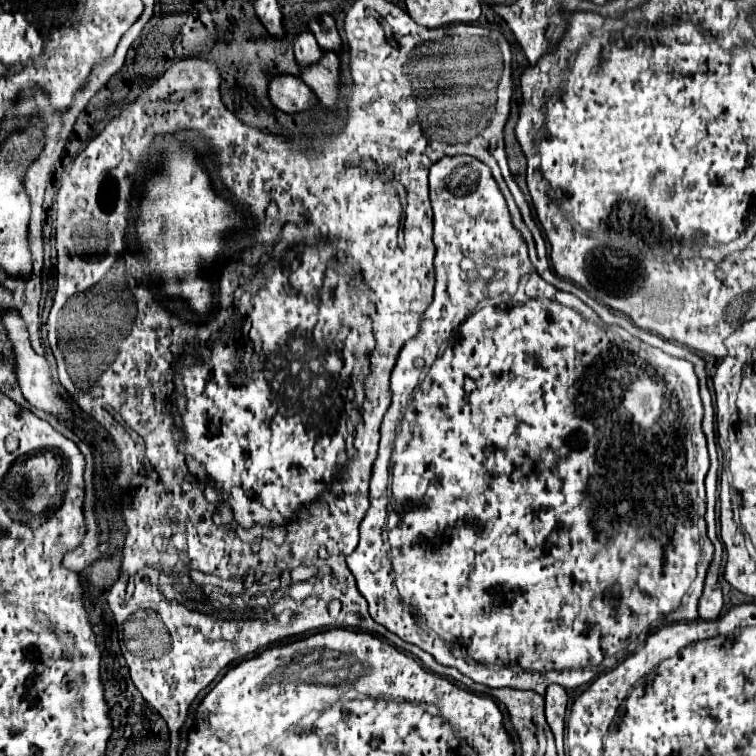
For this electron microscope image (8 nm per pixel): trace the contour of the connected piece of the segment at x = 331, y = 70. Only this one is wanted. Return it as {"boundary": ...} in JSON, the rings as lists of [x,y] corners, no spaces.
{"boundary":[[[324,53],[320,63],[302,69],[300,79],[316,93],[316,97],[326,109],[336,111],[340,87],[340,61],[334,53]]]}

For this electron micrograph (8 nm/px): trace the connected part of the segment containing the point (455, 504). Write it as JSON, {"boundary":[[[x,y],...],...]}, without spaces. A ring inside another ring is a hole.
{"boundary":[[[454,155],[454,157],[444,157],[444,159],[440,159],[440,161],[438,161],[438,163],[434,163],[434,165],[432,165],[432,167],[430,167],[430,199],[432,199],[432,209],[434,209],[434,245],[436,245],[436,257],[434,257],[434,271],[436,271],[436,289],[434,289],[434,301],[432,301],[432,303],[430,303],[430,307],[428,307],[428,309],[426,309],[426,311],[424,311],[424,315],[422,315],[422,327],[420,327],[420,329],[418,329],[418,337],[414,337],[414,339],[410,339],[410,341],[406,341],[406,343],[404,343],[404,347],[402,347],[402,351],[400,351],[400,355],[398,355],[398,359],[396,359],[396,365],[394,365],[394,369],[392,369],[392,377],[390,377],[390,391],[392,391],[392,403],[390,403],[390,407],[388,407],[388,411],[386,411],[386,415],[384,415],[384,419],[382,419],[382,427],[380,427],[380,435],[382,435],[382,437],[380,437],[380,449],[378,449],[378,457],[376,457],[376,461],[374,461],[374,467],[372,467],[372,481],[370,481],[370,509],[368,509],[368,513],[366,513],[366,517],[364,517],[364,521],[362,521],[362,523],[360,523],[360,543],[358,543],[358,547],[356,547],[356,549],[354,549],[354,553],[352,553],[352,555],[348,555],[348,557],[346,557],[346,563],[348,563],[348,569],[350,569],[350,571],[352,571],[352,575],[354,575],[354,577],[356,577],[356,583],[358,583],[358,589],[360,589],[360,593],[364,593],[364,597],[366,597],[366,601],[368,601],[368,605],[370,605],[370,615],[372,615],[372,619],[374,619],[374,621],[376,621],[376,623],[380,623],[380,625],[384,625],[384,627],[386,627],[386,629],[388,629],[388,631],[392,631],[392,633],[396,633],[396,635],[398,635],[398,637],[400,637],[400,639],[404,639],[404,641],[408,641],[408,643],[414,643],[414,645],[418,645],[418,647],[420,647],[420,649],[424,649],[424,651],[428,651],[428,653],[430,653],[430,655],[434,655],[434,659],[438,659],[438,663],[442,663],[442,665],[448,665],[448,667],[456,667],[456,669],[458,669],[458,671],[462,671],[462,673],[464,673],[464,675],[466,675],[466,677],[470,677],[470,679],[472,679],[472,681],[476,681],[476,683],[484,683],[484,685],[488,685],[488,687],[512,687],[512,689],[530,689],[530,691],[536,691],[536,693],[540,693],[540,695],[544,695],[544,693],[546,693],[546,687],[548,687],[548,685],[550,685],[550,683],[558,683],[558,685],[562,685],[562,687],[564,687],[564,689],[574,689],[574,687],[580,687],[580,686],[581,686],[581,685],[584,685],[584,683],[588,683],[588,681],[592,681],[592,679],[596,679],[596,665],[600,665],[600,663],[602,663],[602,659],[606,659],[606,657],[612,657],[612,655],[616,655],[616,653],[618,653],[618,651],[622,651],[622,649],[624,649],[624,647],[626,647],[626,645],[630,645],[630,643],[634,643],[634,641],[636,641],[636,639],[638,639],[638,635],[640,635],[640,633],[642,633],[642,631],[644,631],[644,629],[648,629],[648,627],[650,627],[650,625],[652,625],[652,623],[654,623],[654,621],[660,621],[660,619],[662,619],[662,617],[664,617],[664,615],[666,615],[666,613],[668,613],[668,611],[672,611],[672,613],[674,613],[674,621],[692,621],[692,619],[698,619],[698,599],[700,599],[700,595],[702,595],[702,589],[704,589],[704,581],[702,581],[702,579],[706,579],[706,569],[708,569],[708,567],[710,567],[710,561],[712,561],[712,551],[714,551],[714,547],[712,547],[712,543],[710,543],[710,539],[708,539],[708,537],[706,537],[706,521],[704,521],[704,533],[700,533],[700,521],[702,521],[702,517],[704,517],[704,507],[706,507],[706,493],[704,493],[704,477],[706,477],[706,473],[708,473],[708,467],[710,467],[710,459],[708,459],[708,449],[706,449],[706,437],[704,437],[704,431],[702,431],[702,417],[704,417],[704,407],[702,407],[702,401],[700,401],[700,393],[698,393],[698,377],[696,377],[696,373],[694,373],[694,365],[692,365],[692,363],[690,363],[690,361],[686,361],[686,359],[676,359],[676,357],[672,357],[672,355],[666,355],[666,353],[664,353],[664,351],[660,351],[660,349],[654,349],[654,347],[652,347],[652,345],[646,345],[646,343],[644,343],[644,341],[640,341],[640,339],[636,339],[636,337],[632,337],[632,335],[630,335],[630,333],[626,333],[626,331],[624,331],[624,329],[622,329],[622,327],[614,327],[614,325],[604,325],[604,323],[602,323],[602,319],[598,319],[598,315],[596,315],[596,313],[594,313],[594,311],[592,311],[592,309],[590,309],[590,307],[588,307],[588,309],[586,309],[586,305],[584,305],[584,303],[582,303],[582,301],[580,301],[580,299],[578,299],[578,297],[574,297],[574,295],[572,295],[572,293],[562,293],[562,291],[558,291],[558,289],[556,289],[556,287],[554,287],[554,285],[550,285],[550,283],[546,283],[546,281],[544,281],[544,279],[542,279],[542,277],[540,277],[540,275],[538,275],[538,273],[536,273],[536,269],[534,269],[534,265],[532,265],[532,263],[530,263],[530,257],[528,257],[528,247],[526,247],[526,241],[524,241],[524,237],[522,237],[522,235],[520,235],[520,231],[518,231],[518,229],[516,229],[516,227],[514,227],[514,223],[512,223],[512,217],[510,217],[510,211],[508,211],[508,205],[506,205],[506,199],[504,199],[504,195],[502,195],[502,191],[500,191],[500,187],[498,187],[498,183],[496,183],[496,181],[494,181],[494,177],[492,177],[492,173],[490,173],[490,169],[488,169],[488,167],[486,167],[486,165],[484,165],[484,163],[482,163],[482,161],[478,161],[478,159],[476,159],[476,157],[470,157],[470,155]],[[494,253],[496,253],[496,255],[502,255],[502,259],[498,259],[498,261],[490,261],[490,263],[484,263],[484,261],[486,261],[486,257],[490,257],[490,255],[494,255]],[[466,257],[472,257],[472,261],[474,261],[474,263],[480,263],[480,265],[486,265],[486,267],[492,267],[492,269],[494,269],[494,271],[496,271],[496,273],[494,273],[494,271],[492,271],[492,275],[480,275],[480,277],[468,277],[468,273],[466,273],[466,271],[462,271],[462,267],[460,267],[460,261],[462,261],[462,259],[466,259]],[[412,391],[414,391],[414,399],[412,399],[412,403],[410,403],[410,407],[408,407],[408,418],[409,418],[409,419],[403,419],[403,420],[402,420],[402,422],[401,422],[401,431],[400,431],[400,433],[399,433],[399,434],[398,434],[398,435],[397,435],[397,437],[396,437],[396,438],[395,438],[395,436],[396,436],[396,434],[397,434],[397,429],[398,429],[398,426],[399,426],[399,425],[398,425],[398,424],[399,424],[399,423],[400,423],[400,421],[401,421],[401,418],[402,418],[402,411],[404,411],[404,407],[406,407],[406,403],[408,403],[408,399],[410,399],[410,395],[412,395]]]}

